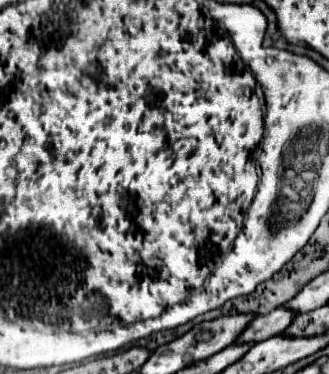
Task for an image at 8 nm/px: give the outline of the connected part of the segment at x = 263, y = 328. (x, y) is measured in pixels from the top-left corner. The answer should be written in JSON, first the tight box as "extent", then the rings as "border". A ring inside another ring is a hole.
{"extent":[237,307,297,343],"border":[[[279,307],[279,309],[275,309],[275,311],[267,313],[267,315],[259,315],[241,333],[241,337],[237,339],[237,343],[245,343],[245,341],[259,343],[259,341],[265,341],[265,339],[269,339],[269,337],[285,331],[293,323],[295,317],[297,317],[297,313],[295,311],[289,311],[285,307]]]}

